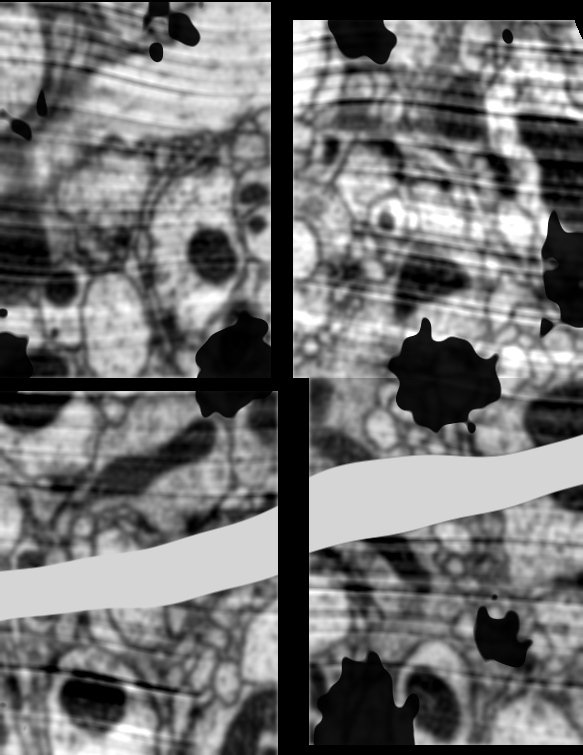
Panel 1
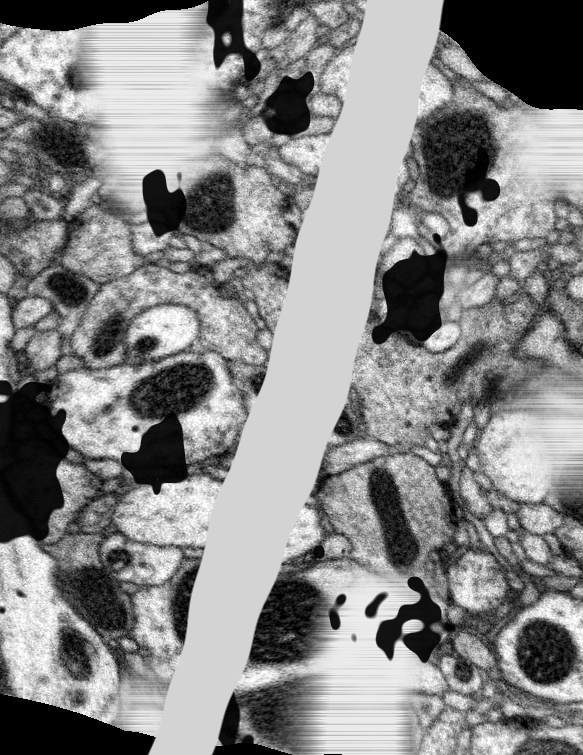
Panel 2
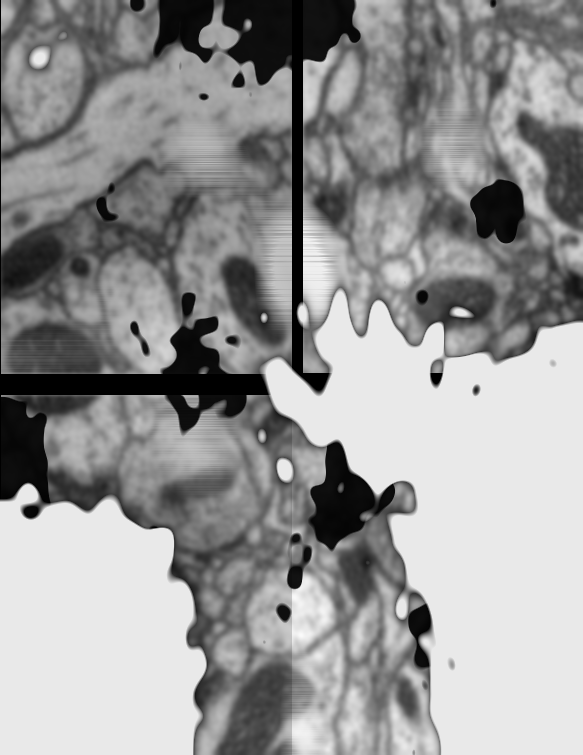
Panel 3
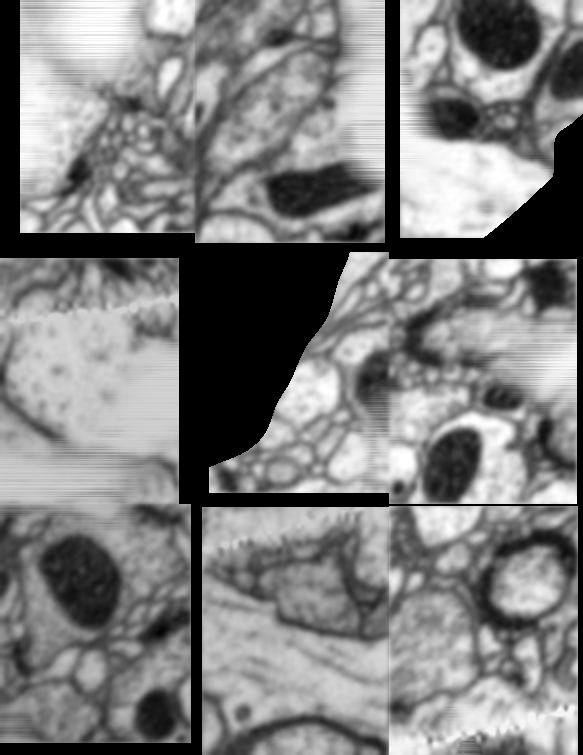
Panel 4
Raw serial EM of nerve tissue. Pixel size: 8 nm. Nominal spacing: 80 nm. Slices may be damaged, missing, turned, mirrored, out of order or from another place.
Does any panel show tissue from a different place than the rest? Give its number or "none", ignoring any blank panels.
none

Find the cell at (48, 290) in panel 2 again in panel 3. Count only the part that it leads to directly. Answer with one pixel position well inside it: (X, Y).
(336, 206)

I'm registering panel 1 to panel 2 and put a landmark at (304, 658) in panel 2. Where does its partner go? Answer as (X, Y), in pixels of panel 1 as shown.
(0, 412)

